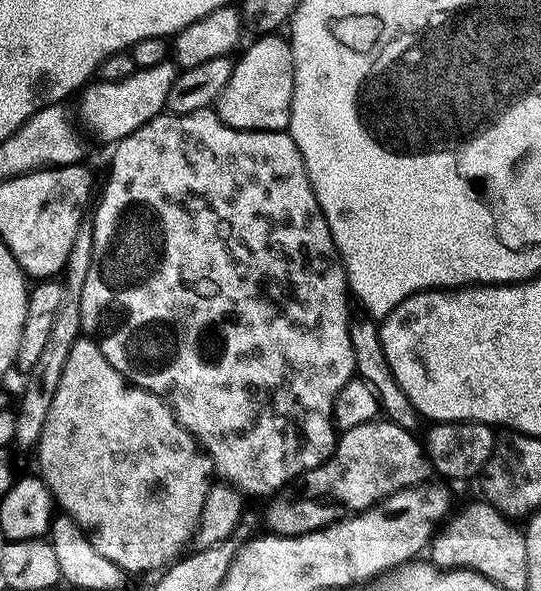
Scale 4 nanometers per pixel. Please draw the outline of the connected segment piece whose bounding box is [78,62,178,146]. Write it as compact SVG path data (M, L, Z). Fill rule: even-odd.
M169 62L169 64L156 64L153 68L146 69L145 72L144 69L138 70L134 74L134 78L126 78L126 82L122 82L121 84L89 83L79 97L79 100L81 99L80 116L78 112L79 123L89 133L92 131L102 143L109 144L109 146L120 144L126 138L130 138L130 134L142 130L142 126L146 126L154 117L161 115L167 109L171 88L174 86L177 77L177 65Z

